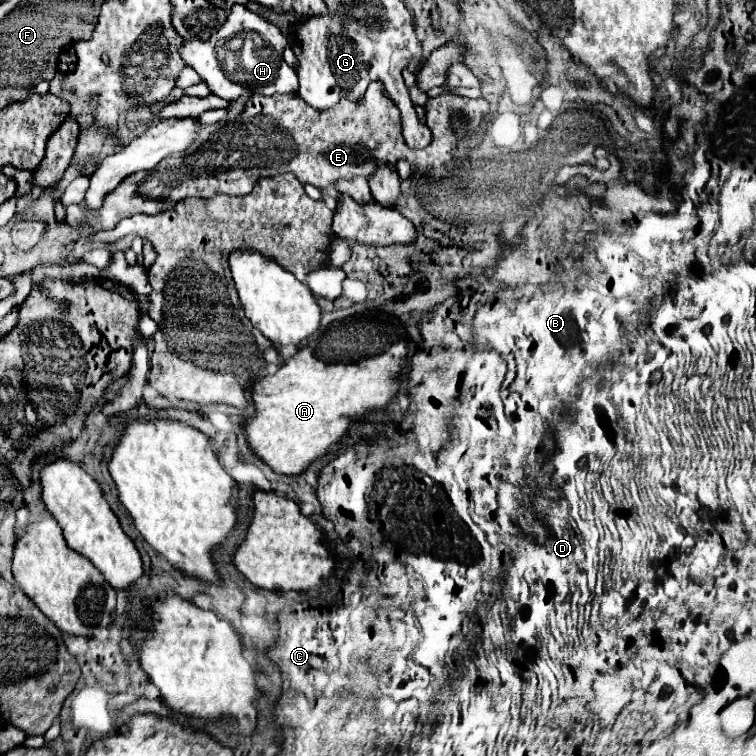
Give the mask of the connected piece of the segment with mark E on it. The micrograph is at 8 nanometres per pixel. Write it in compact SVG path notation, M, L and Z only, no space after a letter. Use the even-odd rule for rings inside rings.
M374 80L370 84L370 88L364 94L364 102L362 104L352 104L348 100L342 100L340 104L328 108L328 110L314 110L310 108L304 100L300 100L298 94L274 94L274 96L258 96L254 94L248 104L246 110L240 118L236 118L234 122L224 124L210 140L208 146L204 146L202 150L190 154L188 158L164 158L154 170L150 172L136 172L128 178L124 178L116 190L112 190L106 198L102 208L98 210L88 210L82 208L80 204L70 204L66 208L66 222L72 228L80 228L82 222L88 224L94 230L110 230L114 228L122 218L130 218L134 214L142 214L154 212L154 204L158 206L158 210L170 208L174 206L178 200L188 198L188 196L198 196L198 198L212 198L214 194L224 193L229 196L243 196L249 194L253 190L251 180L258 180L262 176L276 176L276 174L284 174L284 172L292 172L296 174L296 178L302 184L314 184L318 188L330 188L334 186L338 180L352 180L356 176L364 176L368 180L368 176L372 176L372 172L376 172L376 168L380 166L380 160L384 160L384 164L392 164L392 168L396 166L398 160L406 158L416 170L420 170L422 174L428 174L434 168L436 158L446 164L454 158L456 150L458 150L458 136L452 130L454 122L460 122L468 128L468 138L474 136L478 132L478 128L482 126L482 122L486 120L486 114L490 110L490 104L486 100L470 100L470 98L462 98L462 96L452 96L452 94L442 94L436 96L432 100L428 100L426 104L426 124L432 130L432 144L424 150L410 150L404 142L402 142L402 134L400 134L400 114L398 108L394 106L394 102L386 96L384 92L384 84L380 84L378 80ZM170 176L178 176L172 182L170 188Z

